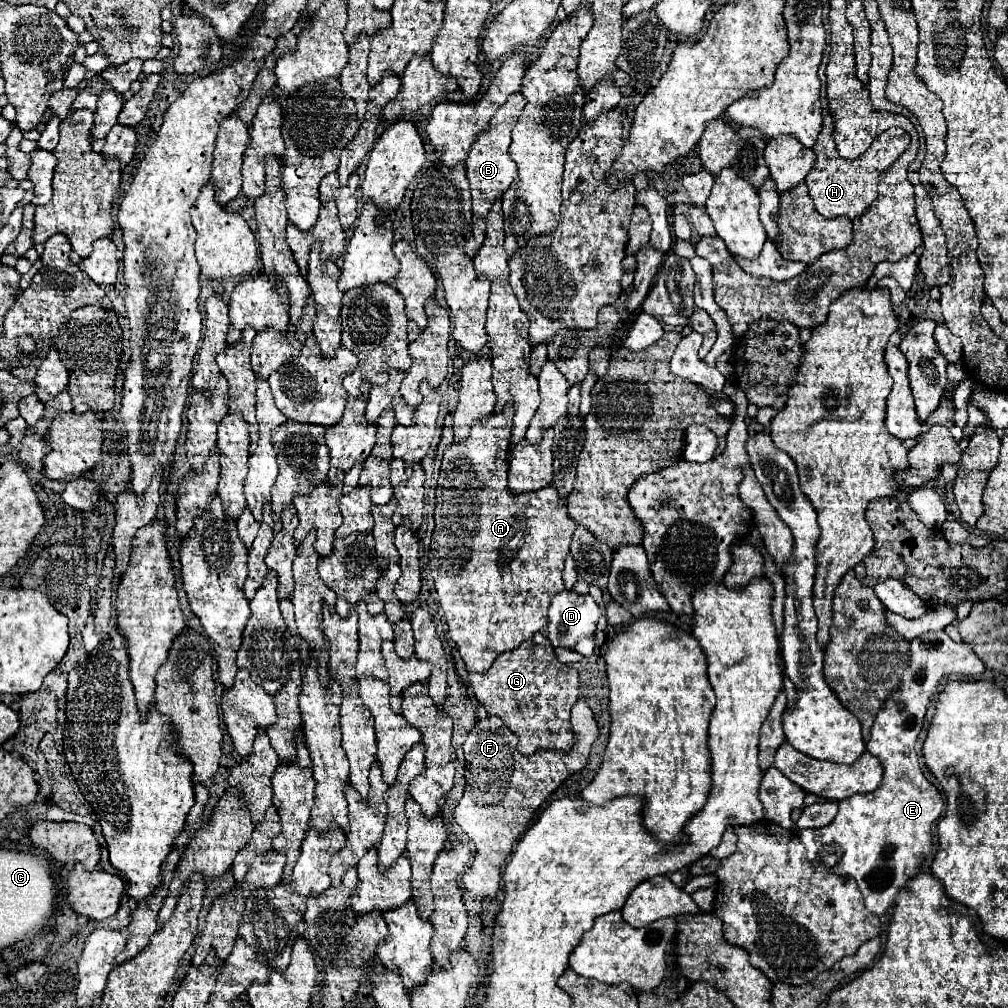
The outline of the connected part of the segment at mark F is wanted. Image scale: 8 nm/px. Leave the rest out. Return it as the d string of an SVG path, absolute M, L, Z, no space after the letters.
M578 700L572 706L570 722L572 732L576 734L576 744L568 754L538 750L534 752L534 756L522 756L516 750L516 736L508 728L502 728L502 720L498 720L496 716L482 716L470 730L462 746L466 756L466 788L462 800L454 810L454 818L474 842L476 850L472 864L462 878L466 890L472 896L496 898L502 866L508 862L514 846L526 832L538 808L568 776L588 764L590 746L598 736L598 724L584 700Z

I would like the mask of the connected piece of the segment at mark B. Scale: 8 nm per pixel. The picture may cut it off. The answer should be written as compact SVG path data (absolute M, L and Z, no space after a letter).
M514 94L510 96L510 100L494 114L494 118L490 120L490 130L484 132L482 136L478 136L474 148L470 148L468 158L466 158L466 176L470 182L470 192L472 192L472 214L474 214L474 228L472 228L472 238L466 242L466 252L470 258L474 258L480 250L480 244L484 242L484 234L486 234L486 216L490 212L490 208L494 206L494 202L510 188L510 184L516 180L516 168L514 162L508 156L508 146L512 142L512 128L516 126L516 120L520 116L520 112L524 110L526 100L522 98L522 94Z

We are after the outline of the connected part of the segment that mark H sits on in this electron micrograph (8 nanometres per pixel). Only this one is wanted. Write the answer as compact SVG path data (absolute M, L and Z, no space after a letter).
M824 112L822 116L824 116L824 126L816 138L814 148L812 148L818 158L816 158L816 164L804 182L806 182L808 192L816 204L816 210L824 218L848 216L850 220L854 220L876 200L876 184L880 180L880 174L886 172L890 168L890 164L894 160L898 160L898 156L908 148L910 136L906 130L898 128L898 136L888 136L888 150L868 150L864 156L860 156L856 160L844 160L838 156L836 144L832 140L834 124L830 120L830 114Z

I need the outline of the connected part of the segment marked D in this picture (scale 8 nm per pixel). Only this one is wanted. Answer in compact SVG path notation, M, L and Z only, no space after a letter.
M572 590L558 592L548 610L548 640L554 648L574 650L578 640L594 636L602 610L592 596L580 596Z

